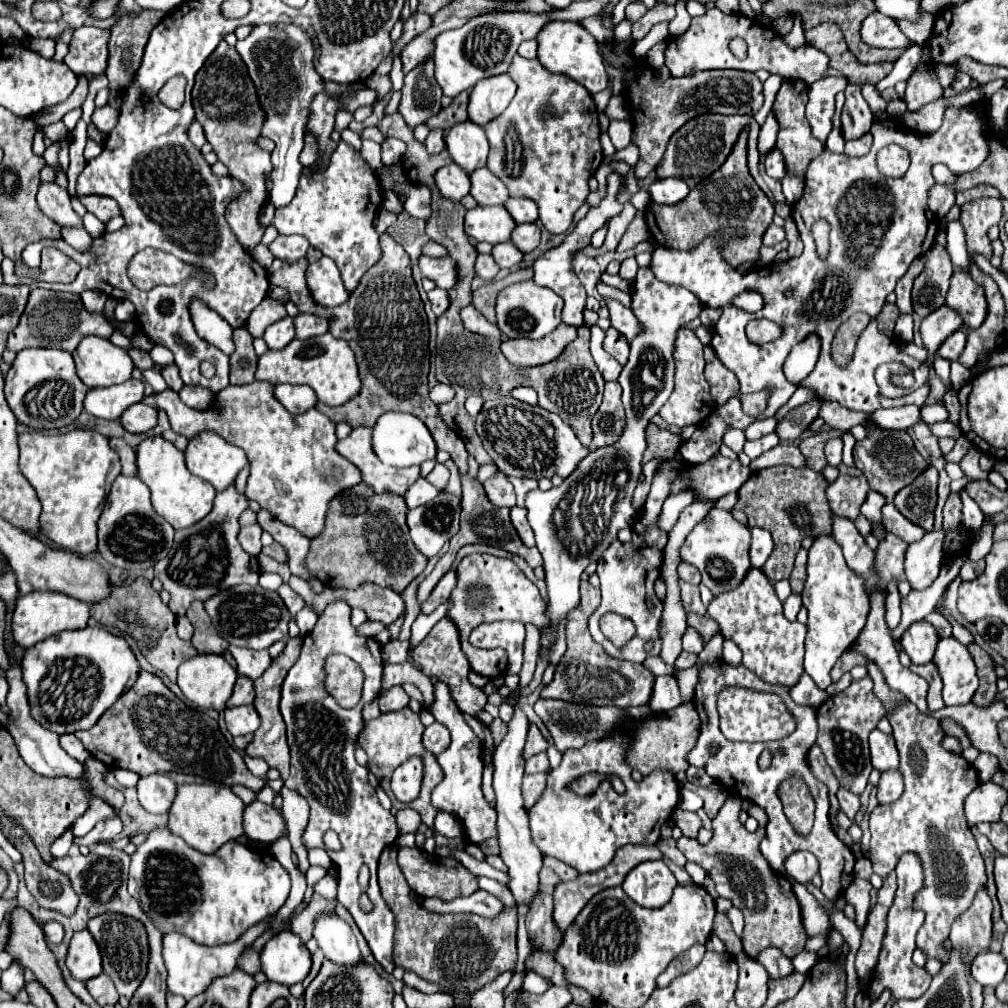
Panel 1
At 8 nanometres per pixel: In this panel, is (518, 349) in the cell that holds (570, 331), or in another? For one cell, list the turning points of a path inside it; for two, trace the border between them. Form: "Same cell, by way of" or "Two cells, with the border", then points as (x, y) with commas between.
Same cell, by way of (548, 351)

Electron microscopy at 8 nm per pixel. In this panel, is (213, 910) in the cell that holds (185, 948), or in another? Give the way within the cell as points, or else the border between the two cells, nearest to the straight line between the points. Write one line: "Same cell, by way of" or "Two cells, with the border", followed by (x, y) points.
Two cells, with the border (163, 935), (177, 932), (189, 936), (198, 944), (216, 947), (237, 942), (252, 926), (263, 922), (266, 918), (272, 917)

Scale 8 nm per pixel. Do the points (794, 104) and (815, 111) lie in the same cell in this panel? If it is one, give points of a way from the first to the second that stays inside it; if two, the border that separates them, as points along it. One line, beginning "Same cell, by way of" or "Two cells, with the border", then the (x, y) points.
Two cells, with the border (809, 85), (809, 100), (805, 107), (805, 115), (808, 119), (808, 122), (810, 123), (813, 136), (817, 138), (817, 140), (819, 140), (824, 146)

